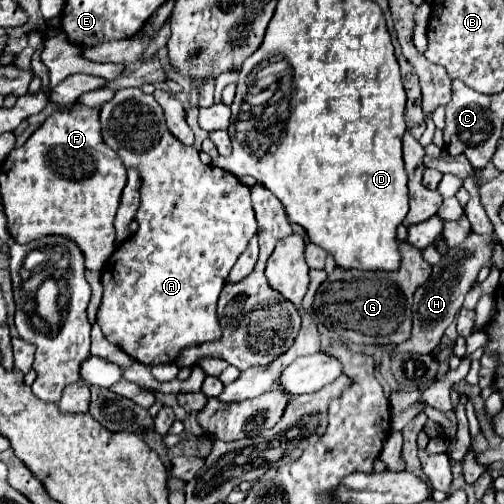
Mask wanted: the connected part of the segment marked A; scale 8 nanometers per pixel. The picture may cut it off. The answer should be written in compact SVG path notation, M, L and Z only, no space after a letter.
M123 88L117 90L115 96L103 104L101 108L101 126L103 126L103 138L105 142L123 158L127 168L137 168L141 172L143 178L143 186L141 186L141 206L139 212L135 216L135 220L139 222L139 230L125 240L109 258L109 262L103 268L103 302L99 306L97 312L97 324L101 326L101 332L105 334L105 338L113 344L117 344L125 354L129 354L131 358L135 358L141 364L147 366L155 366L155 364L171 364L175 362L175 358L179 356L179 352L185 346L191 344L201 344L201 342L211 342L211 340L219 340L221 338L221 326L217 320L217 300L221 294L221 288L225 286L225 278L229 276L231 268L235 266L237 258L243 254L243 250L247 248L249 240L257 234L257 220L255 220L255 212L251 206L251 190L249 186L241 184L233 174L215 168L215 166L207 166L199 160L199 154L193 146L183 146L165 126L165 118L163 118L163 110L157 104L157 100L153 96L143 94L139 88Z

